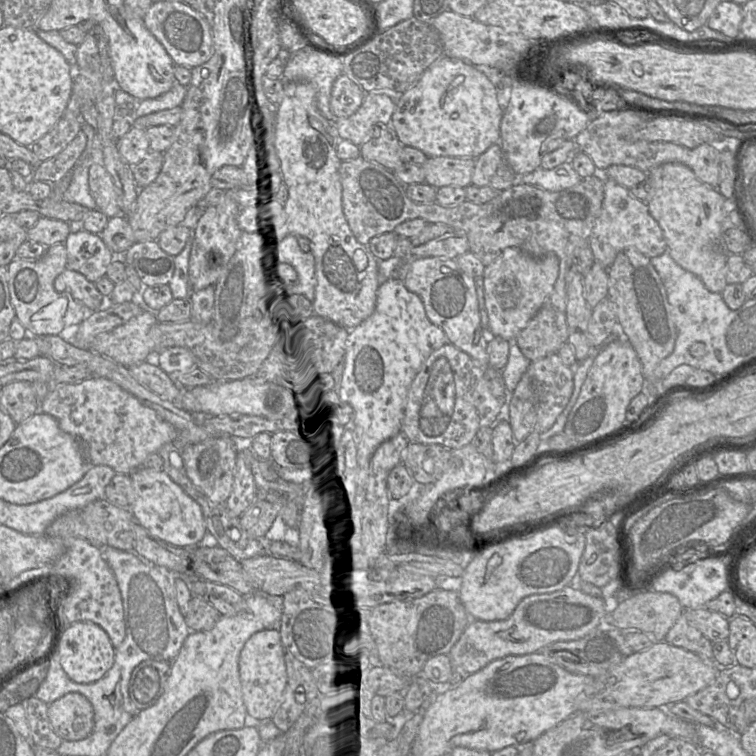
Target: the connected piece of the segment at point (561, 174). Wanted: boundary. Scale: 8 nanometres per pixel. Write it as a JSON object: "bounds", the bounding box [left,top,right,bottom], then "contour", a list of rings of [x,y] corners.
{"bounds":[517,162,582,192],"contour":[[[564,162],[553,169],[540,166],[523,176],[517,176],[520,183],[542,188],[550,192],[558,192],[576,185],[582,178],[573,169],[570,162]]]}

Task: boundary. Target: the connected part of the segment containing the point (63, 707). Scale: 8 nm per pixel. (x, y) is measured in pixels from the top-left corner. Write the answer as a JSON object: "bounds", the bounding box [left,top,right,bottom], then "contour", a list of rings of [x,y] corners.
{"bounds":[48,692,94,740],"contour":[[[70,692],[48,704],[48,718],[53,731],[63,740],[87,737],[94,726],[91,702],[78,692]]]}

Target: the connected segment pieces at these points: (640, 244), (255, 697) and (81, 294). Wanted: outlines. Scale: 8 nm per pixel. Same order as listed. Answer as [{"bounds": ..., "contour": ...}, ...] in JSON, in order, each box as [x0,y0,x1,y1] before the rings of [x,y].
[{"bounds":[589,179,667,269],"contour":[[[604,179],[604,198],[589,237],[589,247],[595,261],[605,269],[611,266],[617,254],[625,248],[636,248],[649,258],[667,251],[663,231],[651,216],[647,203],[633,197],[625,187],[612,179]]]},{"bounds":[239,628,287,720],"contour":[[[277,628],[258,631],[246,641],[239,657],[239,674],[247,713],[259,720],[272,719],[287,686],[285,649]]]},{"bounds":[54,268,105,312],"contour":[[[66,268],[54,281],[57,292],[68,292],[73,299],[83,304],[89,312],[96,311],[105,303],[104,297],[82,274]]]}]

